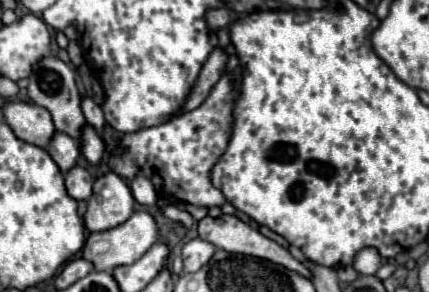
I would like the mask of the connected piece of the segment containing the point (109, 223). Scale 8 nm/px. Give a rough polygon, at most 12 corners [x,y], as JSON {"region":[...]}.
{"region":[[113,171],[99,177],[83,215],[89,231],[125,223],[135,199]]}

